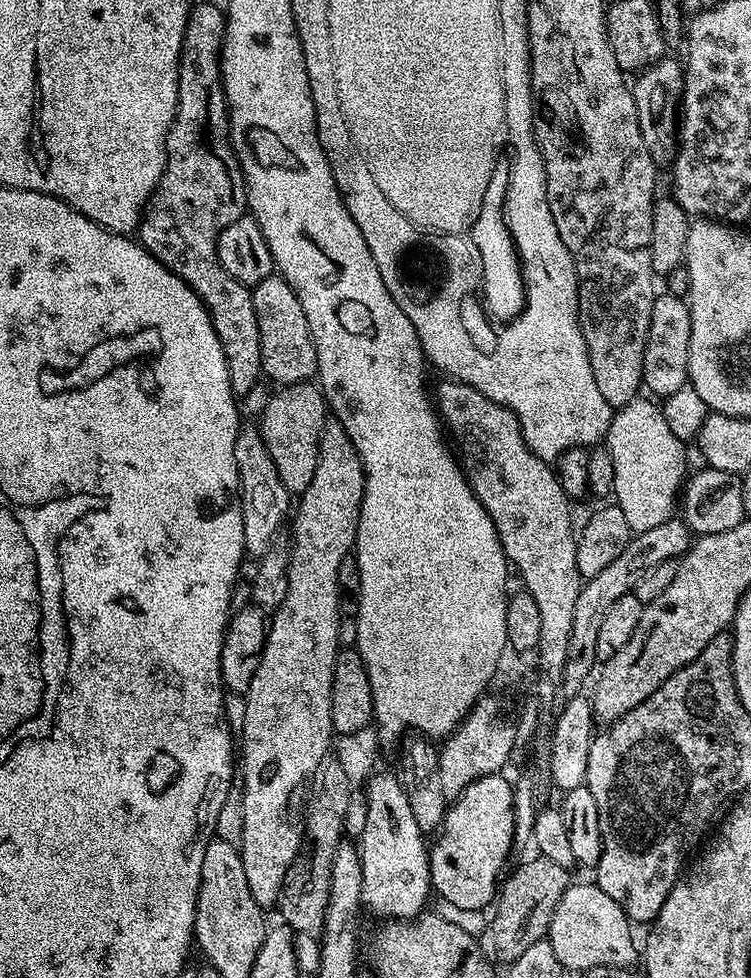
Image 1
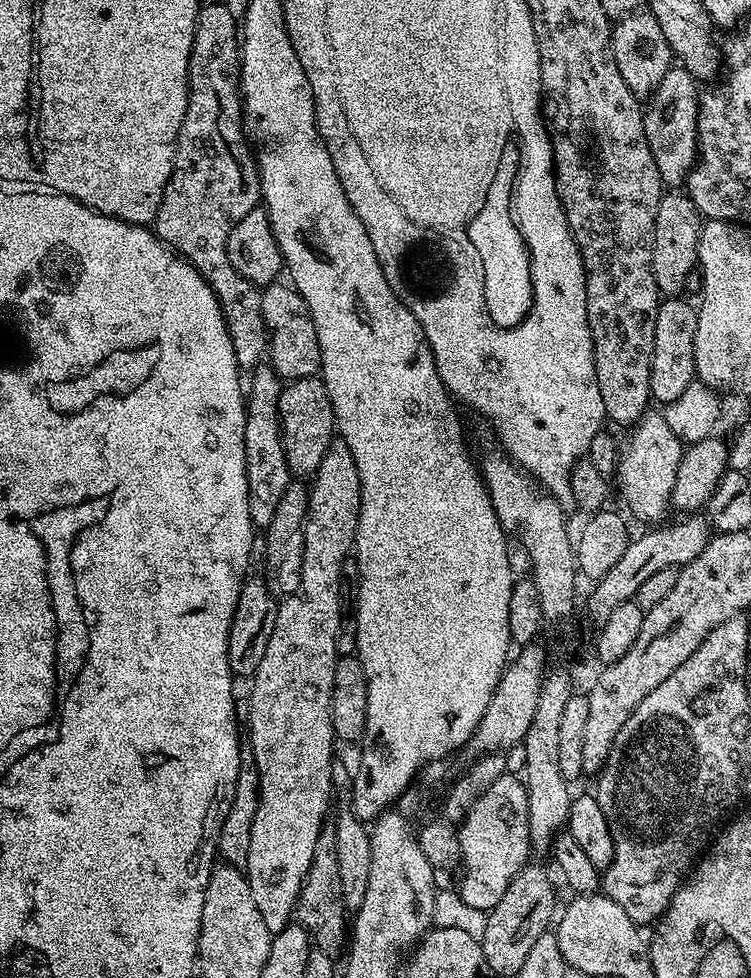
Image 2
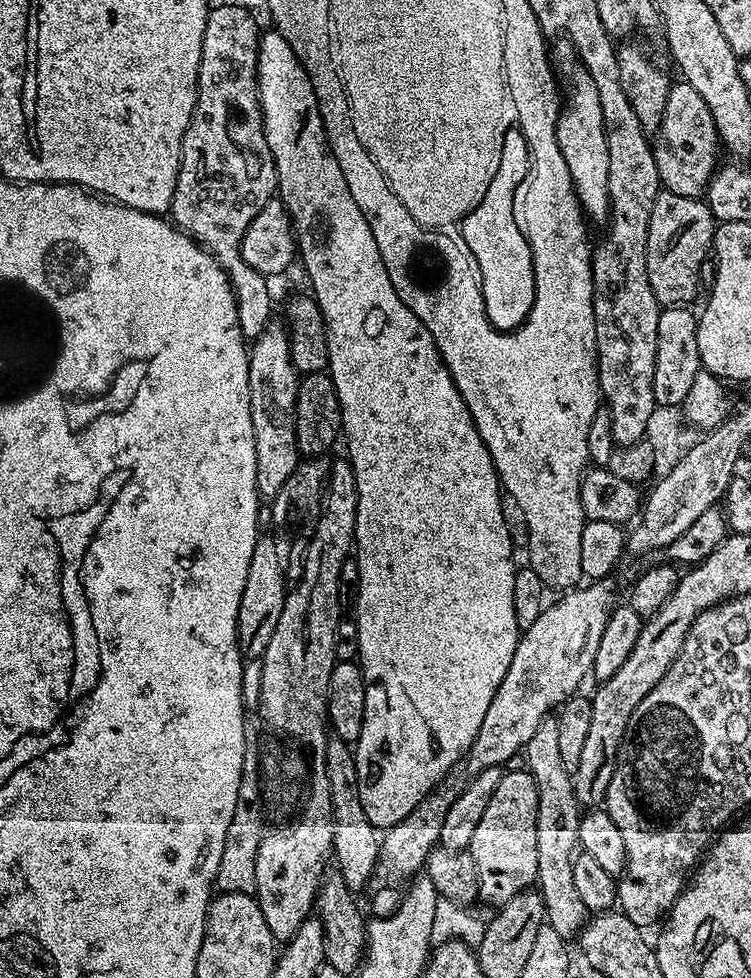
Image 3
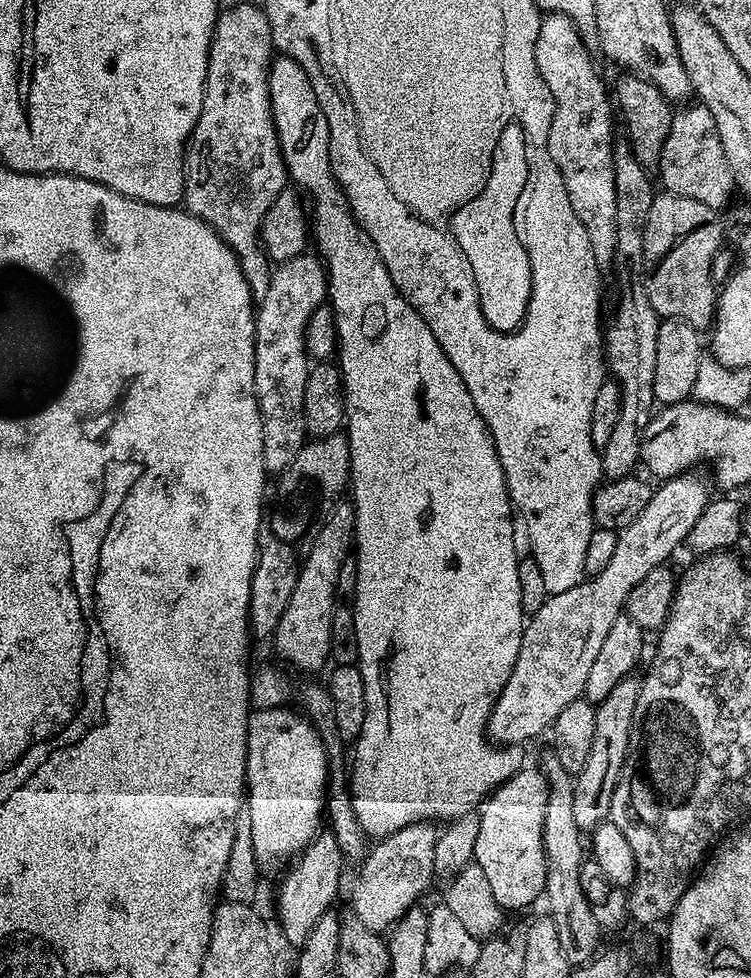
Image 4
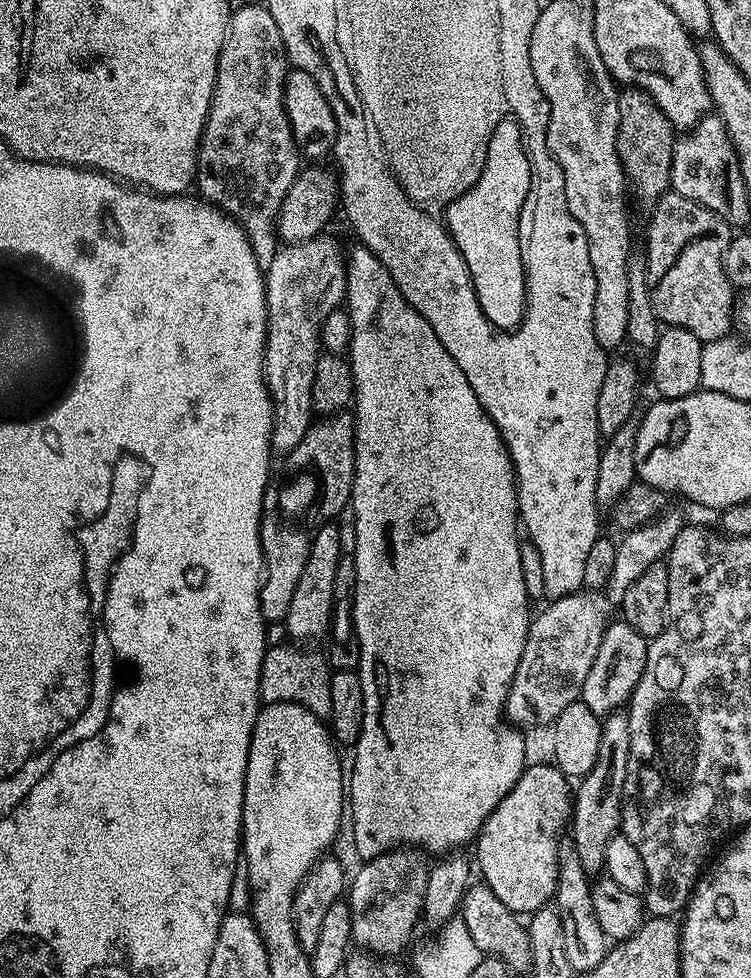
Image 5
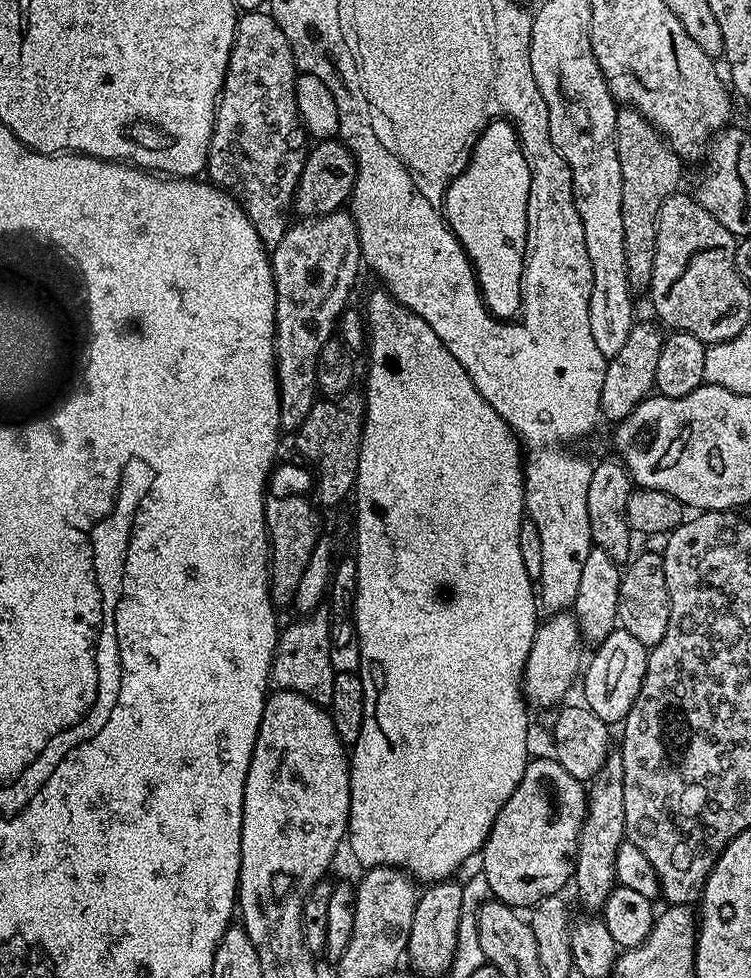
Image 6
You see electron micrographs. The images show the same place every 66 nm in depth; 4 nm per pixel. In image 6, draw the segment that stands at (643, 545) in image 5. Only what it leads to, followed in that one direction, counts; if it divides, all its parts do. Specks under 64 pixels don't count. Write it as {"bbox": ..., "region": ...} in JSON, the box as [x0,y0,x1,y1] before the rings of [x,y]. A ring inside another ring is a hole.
{"bbox":[523,614,582,709],"region":[[[552,614],[549,620],[539,625],[536,629],[536,637],[530,646],[530,658],[526,658],[524,667],[523,695],[529,701],[532,700],[540,708],[555,709],[561,703],[560,699],[572,688],[572,683],[577,683],[582,672],[582,660],[580,664],[580,648],[582,649],[582,637],[580,625],[572,614]]]}

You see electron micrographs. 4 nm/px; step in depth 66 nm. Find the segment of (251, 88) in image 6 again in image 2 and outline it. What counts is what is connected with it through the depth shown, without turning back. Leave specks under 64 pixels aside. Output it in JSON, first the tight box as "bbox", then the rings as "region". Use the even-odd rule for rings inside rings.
{"bbox":[154,3,268,370],"region":[[[205,3],[196,19],[194,46],[190,54],[186,118],[182,118],[182,126],[178,130],[172,173],[158,206],[154,231],[173,252],[183,256],[204,275],[204,281],[214,290],[220,303],[236,363],[241,369],[252,370],[265,359],[268,346],[268,334],[264,331],[262,318],[261,289],[234,270],[227,253],[230,230],[262,200],[260,170],[256,167],[254,153],[244,131],[244,106],[240,98],[240,42],[238,20],[232,17],[231,10],[224,4]]]}

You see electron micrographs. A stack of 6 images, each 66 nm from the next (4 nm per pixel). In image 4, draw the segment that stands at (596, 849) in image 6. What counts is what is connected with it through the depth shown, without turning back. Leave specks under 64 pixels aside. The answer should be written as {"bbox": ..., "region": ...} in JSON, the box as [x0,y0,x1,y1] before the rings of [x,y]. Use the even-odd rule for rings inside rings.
{"bbox":[574,678,640,834],"region":[[[629,678],[618,682],[610,694],[606,694],[604,700],[596,704],[594,714],[594,743],[590,746],[590,754],[586,757],[586,766],[575,773],[574,776],[574,822],[578,822],[581,833],[590,834],[599,824],[605,823],[612,814],[612,799],[614,790],[618,786],[618,778],[622,774],[624,759],[630,746],[630,730],[634,722],[634,706],[638,706],[638,694],[640,693],[640,680]]]}

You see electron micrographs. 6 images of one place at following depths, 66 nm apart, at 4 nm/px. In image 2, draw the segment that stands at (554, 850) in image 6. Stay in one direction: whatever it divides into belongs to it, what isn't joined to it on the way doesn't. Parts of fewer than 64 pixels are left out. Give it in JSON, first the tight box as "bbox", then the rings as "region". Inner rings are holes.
{"bbox":[458,774,534,912],"region":[[[505,774],[499,776],[487,790],[474,802],[474,806],[468,809],[458,828],[460,838],[460,860],[464,864],[464,877],[460,880],[458,891],[462,902],[474,906],[474,910],[491,912],[494,906],[498,906],[498,898],[506,894],[506,886],[529,863],[528,851],[533,851],[534,845],[530,838],[530,826],[528,825],[528,787],[524,785],[519,775]]]}

